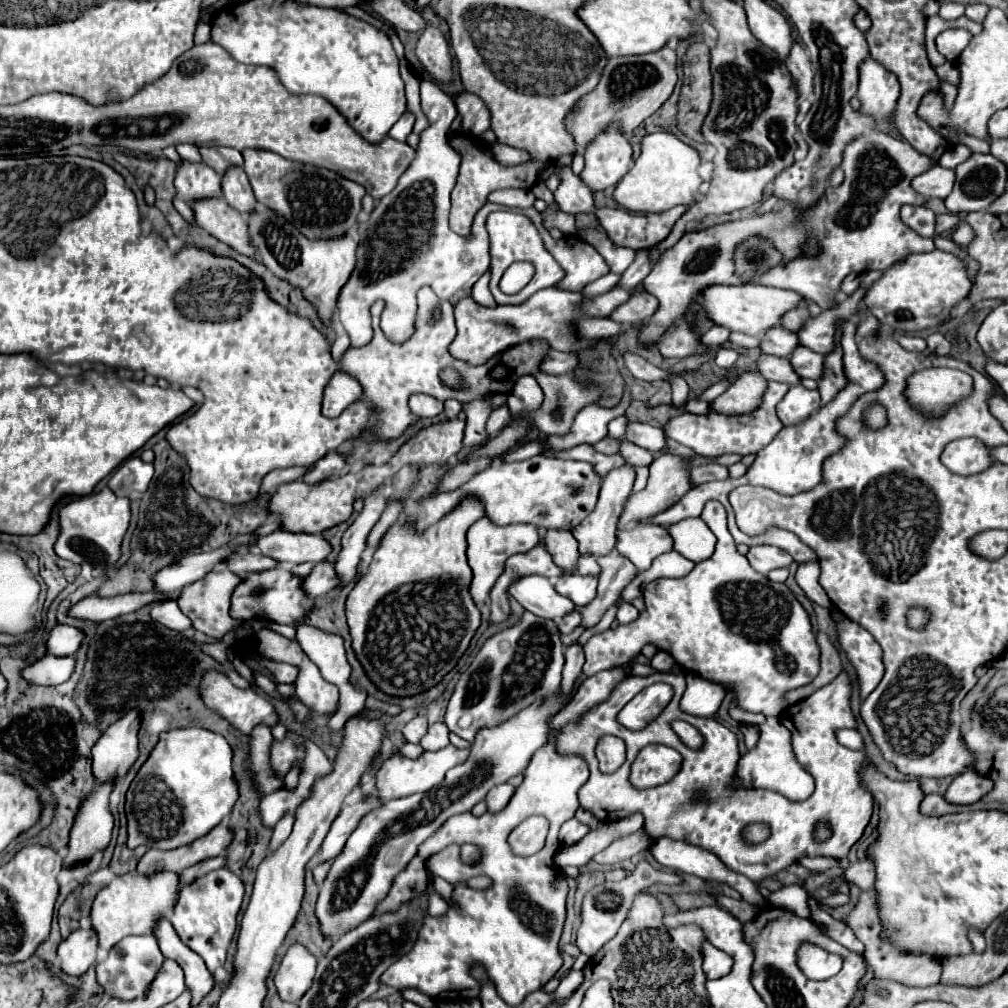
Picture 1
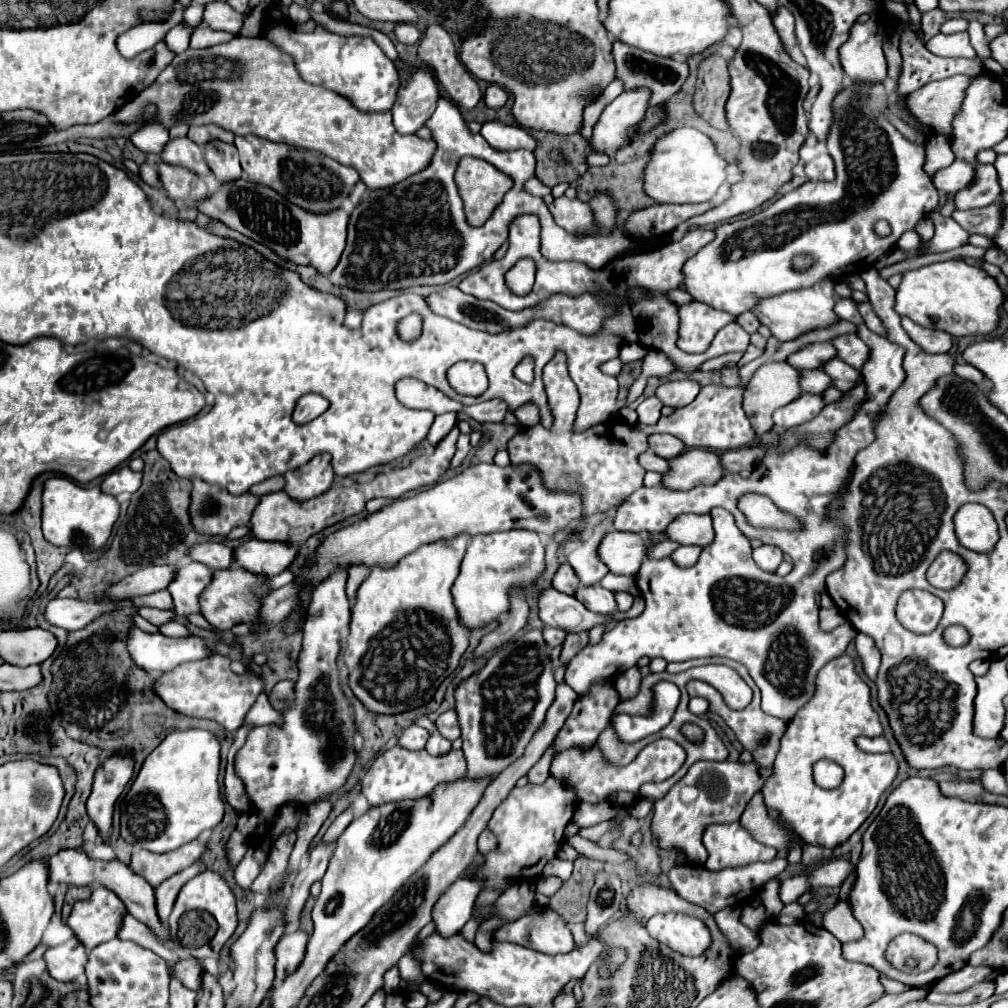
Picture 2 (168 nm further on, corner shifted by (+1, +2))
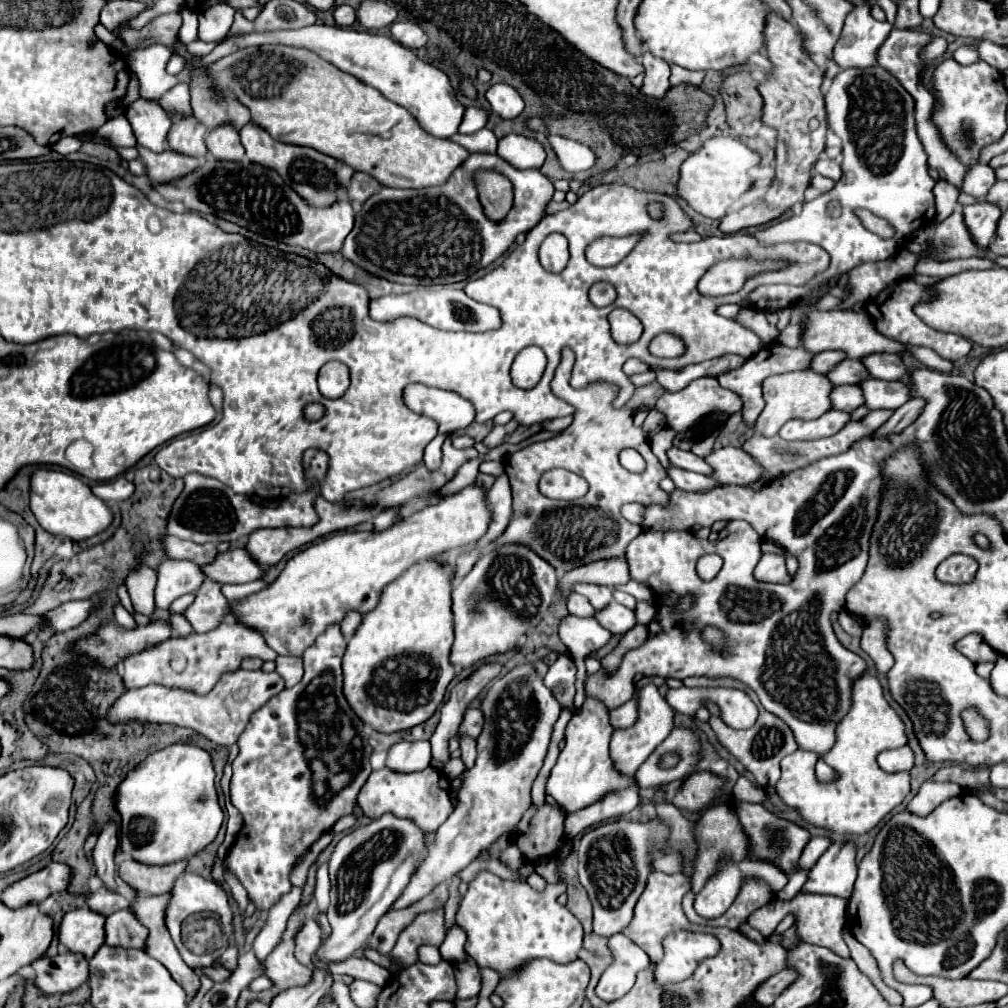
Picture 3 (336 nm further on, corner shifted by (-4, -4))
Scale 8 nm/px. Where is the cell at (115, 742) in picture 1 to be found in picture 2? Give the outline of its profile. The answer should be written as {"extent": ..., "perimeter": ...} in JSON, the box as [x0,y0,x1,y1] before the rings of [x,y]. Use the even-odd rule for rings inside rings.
{"extent":[87,753,133,841],"perimeter":[[[121,753],[121,757],[109,757],[97,769],[93,791],[87,801],[87,813],[103,841],[107,841],[111,833],[113,805],[117,797],[123,793],[131,775],[133,775],[133,763],[129,761],[129,757],[125,757],[125,753]]]}

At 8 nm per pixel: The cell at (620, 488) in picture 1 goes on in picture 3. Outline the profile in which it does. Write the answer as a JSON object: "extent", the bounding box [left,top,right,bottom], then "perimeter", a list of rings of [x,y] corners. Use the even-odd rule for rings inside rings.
{"extent":[574,583,612,611],"perimeter":[[[578,583],[578,587],[574,587],[574,591],[588,597],[596,611],[604,609],[612,601],[612,589],[610,587],[598,587],[598,585],[592,585],[592,583],[588,583],[588,585]]]}

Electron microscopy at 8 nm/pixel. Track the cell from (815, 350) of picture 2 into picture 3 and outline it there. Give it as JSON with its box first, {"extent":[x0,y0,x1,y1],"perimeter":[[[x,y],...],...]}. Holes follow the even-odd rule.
{"extent":[826,357,868,385],"perimeter":[[[846,357],[842,363],[838,363],[836,367],[832,367],[828,373],[826,373],[826,377],[830,379],[830,383],[834,383],[834,385],[856,385],[856,383],[860,383],[862,379],[866,379],[868,377],[868,371],[866,371],[866,367],[858,361],[858,359],[850,359],[850,357]]]}

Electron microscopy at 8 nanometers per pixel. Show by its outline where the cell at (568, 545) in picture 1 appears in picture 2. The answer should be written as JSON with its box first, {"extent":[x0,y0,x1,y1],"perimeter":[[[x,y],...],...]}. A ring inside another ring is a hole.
{"extent":[553,565,579,595],"perimeter":[[[561,565],[559,571],[555,573],[555,579],[553,579],[553,587],[565,595],[575,595],[577,587],[579,587],[579,581],[577,577],[573,577],[573,569],[569,569],[569,565]]]}

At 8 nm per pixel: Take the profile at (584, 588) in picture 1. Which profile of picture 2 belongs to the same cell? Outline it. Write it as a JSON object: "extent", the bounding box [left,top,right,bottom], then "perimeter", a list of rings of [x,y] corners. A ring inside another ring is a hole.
{"extent":[575,585,617,613],"perimeter":[[[601,585],[579,587],[575,597],[593,613],[615,613],[617,611],[615,595],[607,589],[603,589]]]}

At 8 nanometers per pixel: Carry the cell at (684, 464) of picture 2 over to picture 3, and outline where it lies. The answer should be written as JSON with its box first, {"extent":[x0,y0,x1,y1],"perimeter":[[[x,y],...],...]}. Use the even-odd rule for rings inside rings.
{"extent":[706,447,762,485],"perimeter":[[[722,447],[706,457],[712,467],[712,479],[720,485],[748,485],[760,479],[762,467],[742,449]]]}

